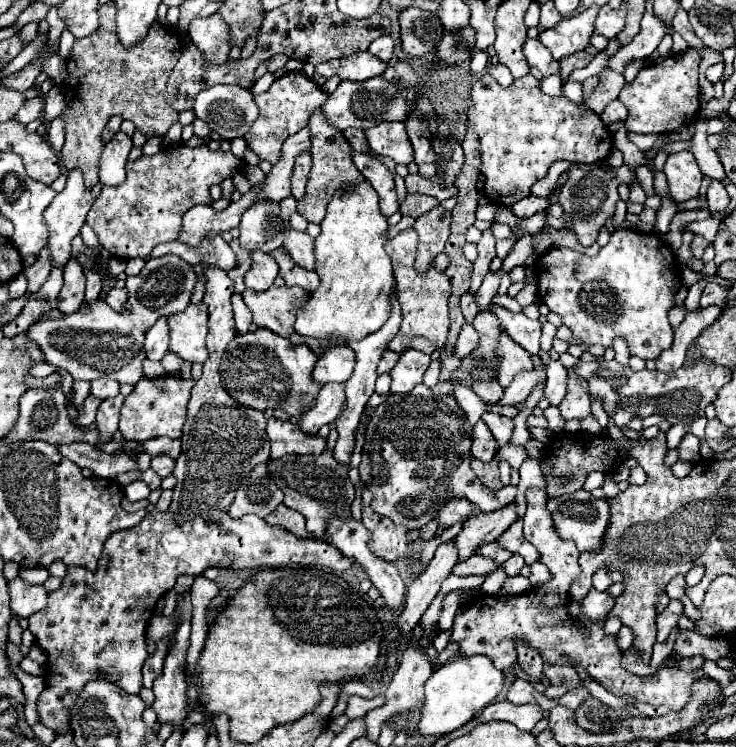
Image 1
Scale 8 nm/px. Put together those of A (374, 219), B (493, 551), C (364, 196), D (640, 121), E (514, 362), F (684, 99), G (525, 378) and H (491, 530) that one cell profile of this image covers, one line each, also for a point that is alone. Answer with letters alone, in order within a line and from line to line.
A C
B
D F
E
G
H

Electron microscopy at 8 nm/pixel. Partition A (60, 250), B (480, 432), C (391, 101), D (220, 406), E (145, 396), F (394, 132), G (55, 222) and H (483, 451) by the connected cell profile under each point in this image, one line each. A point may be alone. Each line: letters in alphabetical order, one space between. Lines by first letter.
A G
B H
C
D
E
F

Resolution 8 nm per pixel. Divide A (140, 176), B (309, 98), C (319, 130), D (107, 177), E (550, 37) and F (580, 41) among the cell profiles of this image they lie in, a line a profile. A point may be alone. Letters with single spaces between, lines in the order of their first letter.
A
B
C
D
E F

